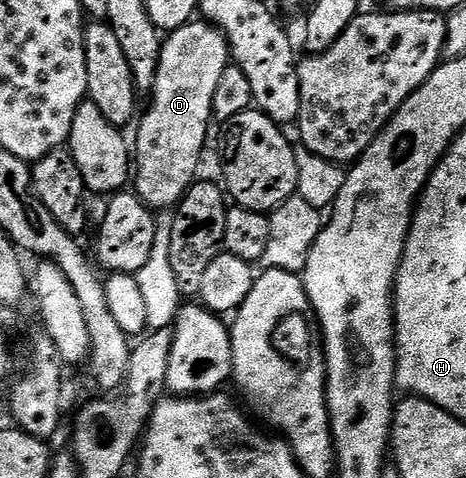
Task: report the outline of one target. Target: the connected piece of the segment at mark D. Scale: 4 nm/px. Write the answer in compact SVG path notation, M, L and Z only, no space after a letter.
M202 19L191 20L190 24L182 25L179 29L173 30L163 40L162 43L162 54L160 55L160 63L158 64L158 70L156 71L156 79L154 80L154 88L149 94L150 106L145 109L141 114L140 120L137 122L138 125L138 149L136 145L136 181L138 177L138 186L136 186L136 192L147 205L150 206L151 210L157 211L161 209L168 209L177 206L178 202L182 200L182 196L186 194L187 189L194 184L196 180L196 165L200 160L201 149L205 145L206 133L212 126L212 118L214 115L214 108L212 107L212 95L216 95L216 87L220 84L220 74L224 71L224 67L231 64L232 58L230 55L230 44L226 41L226 34L218 28L217 25L207 23Z

